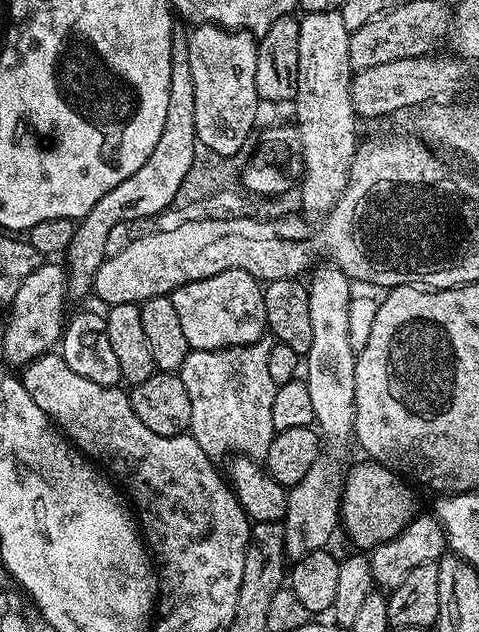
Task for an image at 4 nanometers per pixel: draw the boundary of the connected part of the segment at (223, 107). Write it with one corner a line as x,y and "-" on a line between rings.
198,24
186,38
192,89
196,96
196,136
212,152
233,159
254,130
260,99
256,90
258,42
249,30
227,30
213,24

